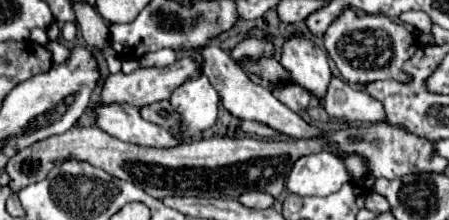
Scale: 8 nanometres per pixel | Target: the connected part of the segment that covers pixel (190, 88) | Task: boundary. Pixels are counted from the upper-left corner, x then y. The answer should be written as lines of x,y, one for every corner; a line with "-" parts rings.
199,76
199,80
189,80
181,84
171,94
171,104
181,116
179,136
193,138
197,132
205,132
215,124
219,94
207,80
207,76

